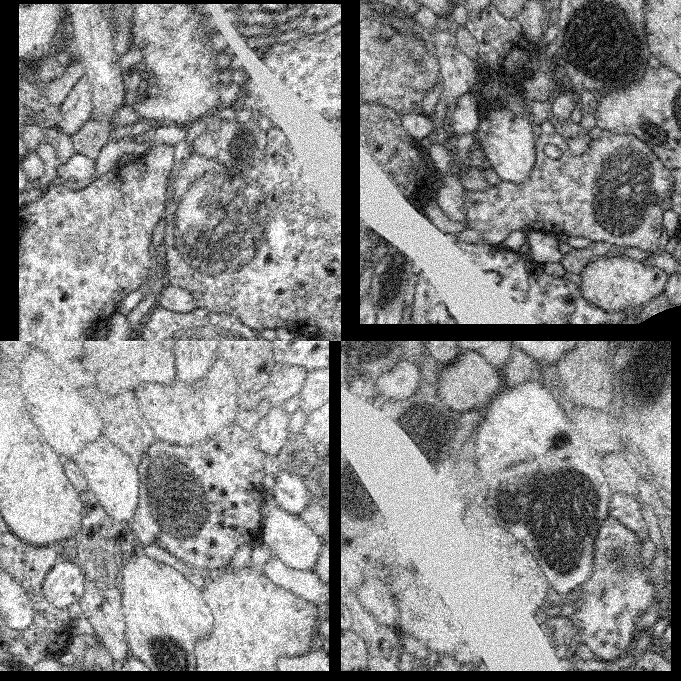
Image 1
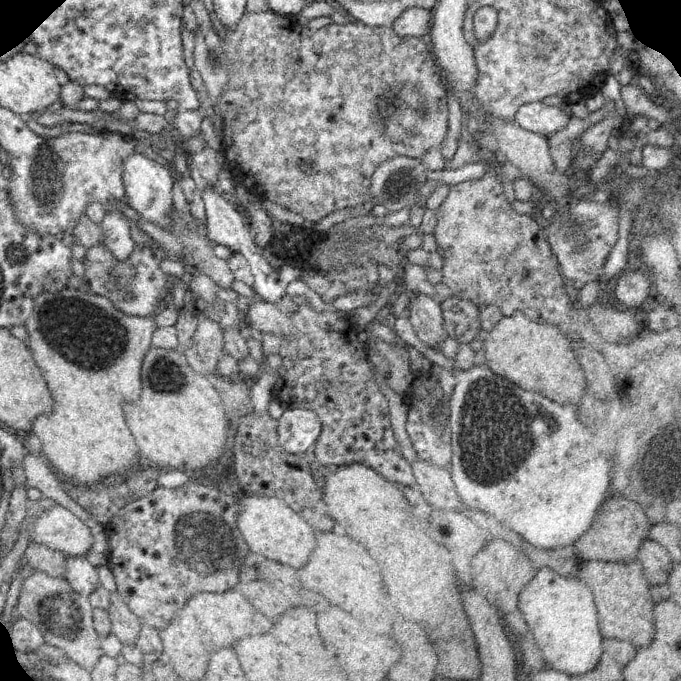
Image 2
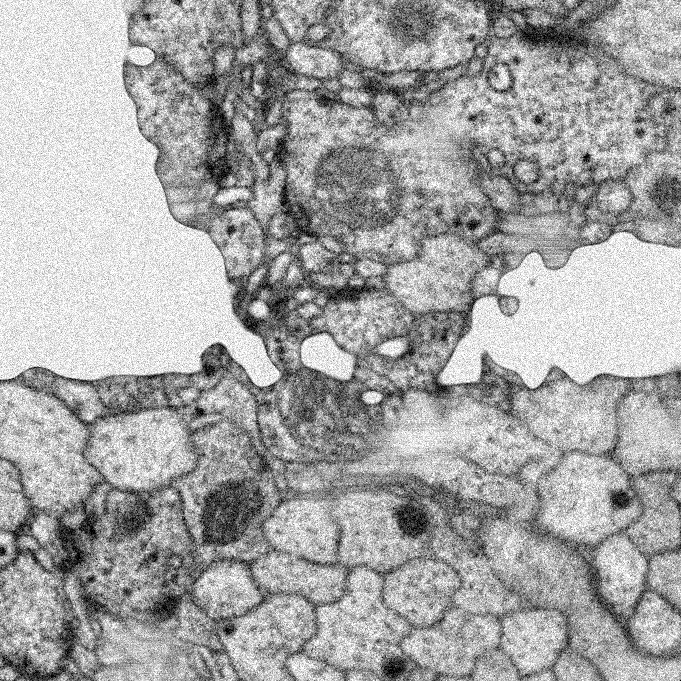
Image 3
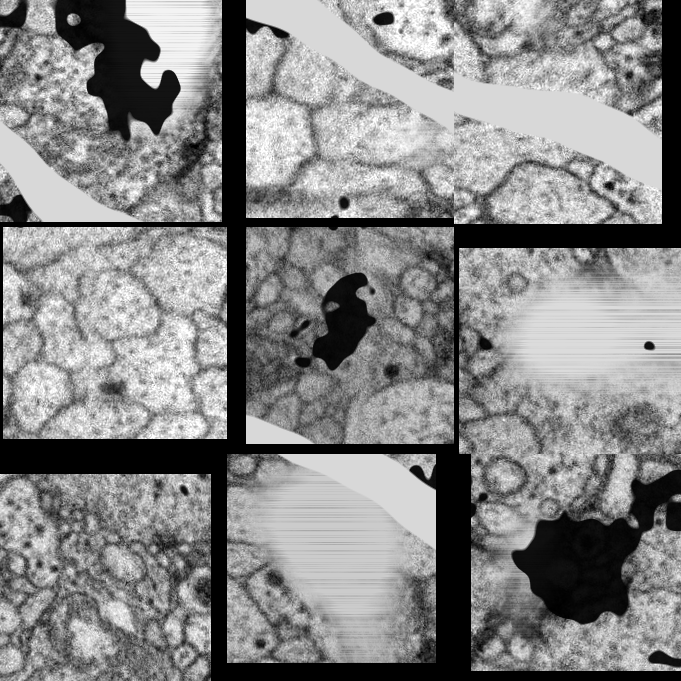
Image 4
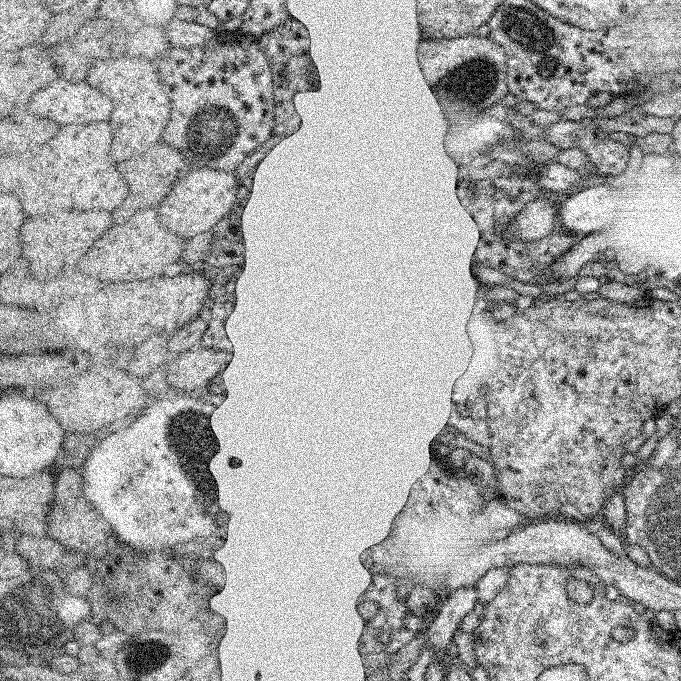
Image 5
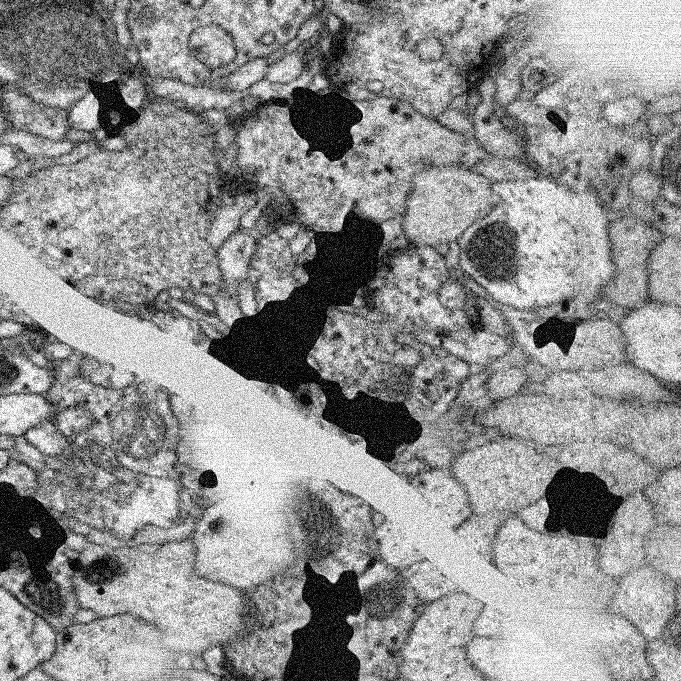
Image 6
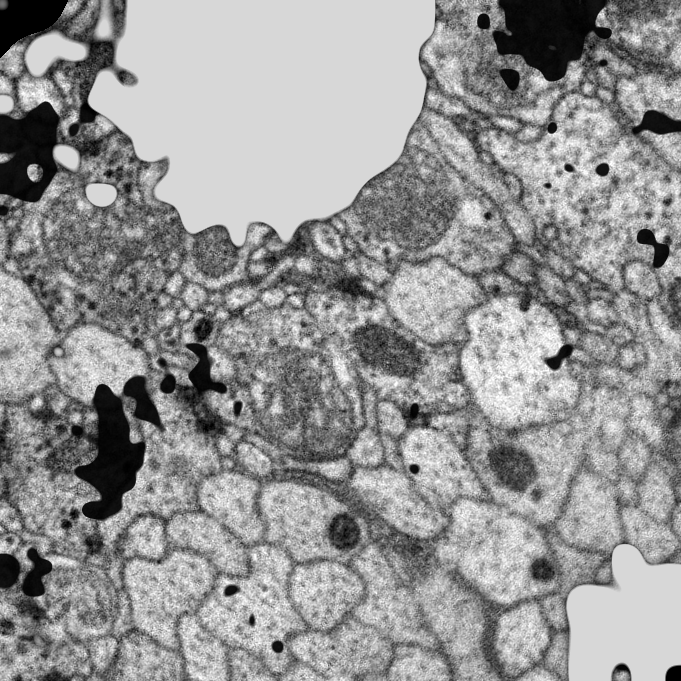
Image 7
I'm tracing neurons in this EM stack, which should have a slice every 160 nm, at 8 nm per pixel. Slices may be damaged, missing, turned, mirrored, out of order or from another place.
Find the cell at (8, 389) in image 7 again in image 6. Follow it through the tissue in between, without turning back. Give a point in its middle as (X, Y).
(157, 582)

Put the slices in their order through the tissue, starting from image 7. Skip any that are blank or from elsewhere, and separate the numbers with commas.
7, 3, 4, 6, 5, 2, 1

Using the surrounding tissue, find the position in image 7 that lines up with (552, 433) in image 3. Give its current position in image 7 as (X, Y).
(513, 495)

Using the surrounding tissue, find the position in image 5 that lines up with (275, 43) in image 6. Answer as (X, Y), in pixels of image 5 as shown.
(492, 597)

